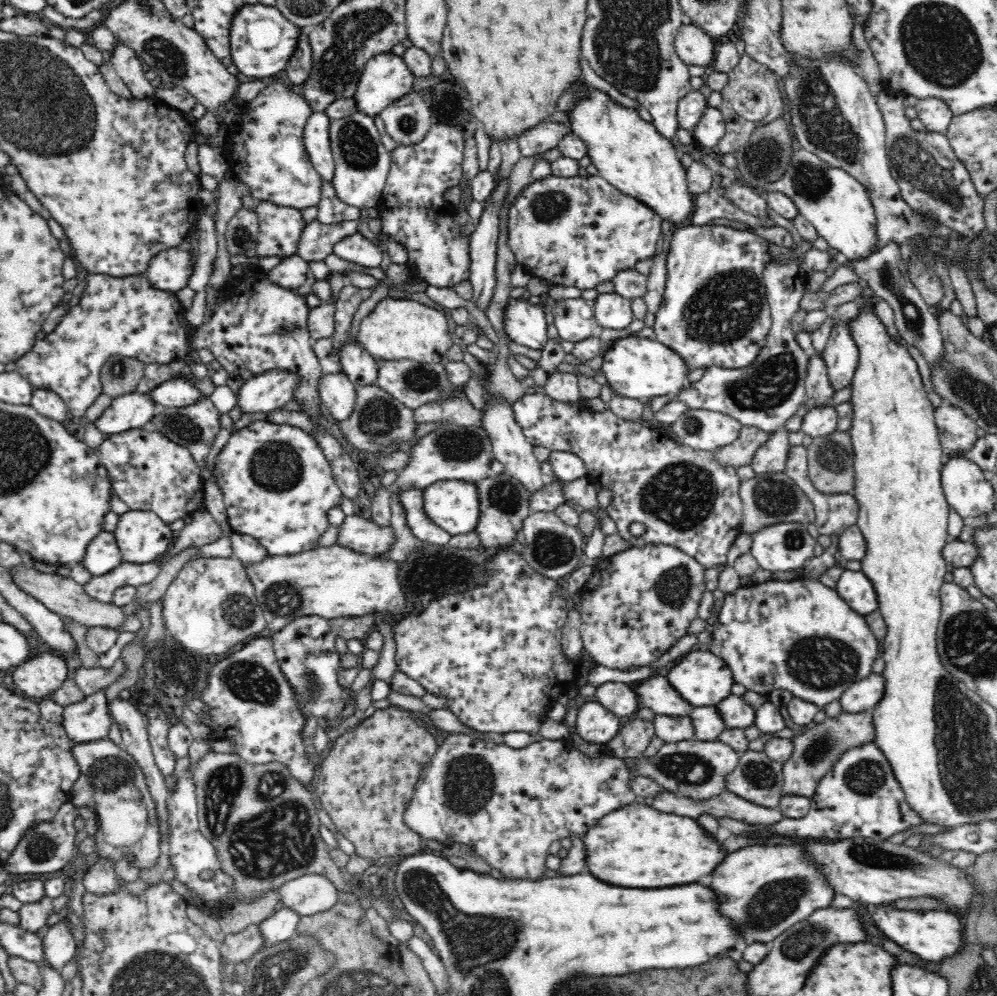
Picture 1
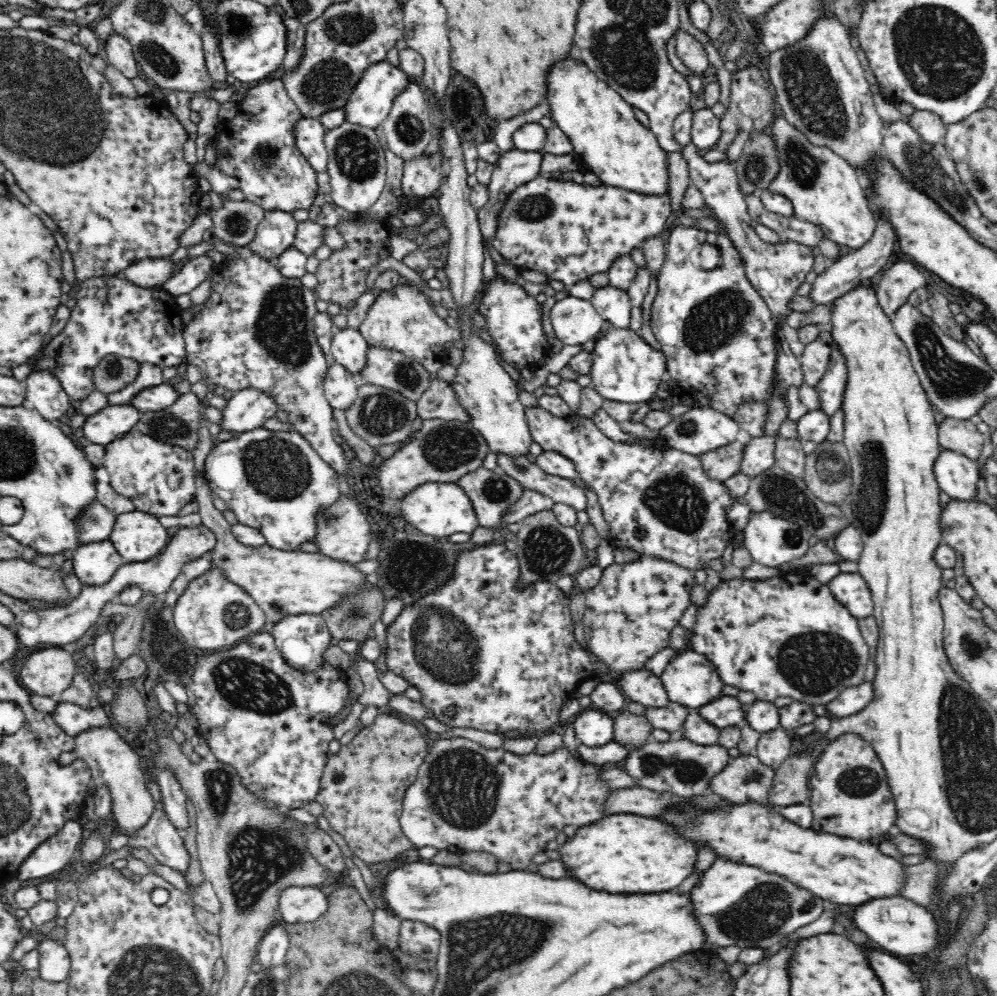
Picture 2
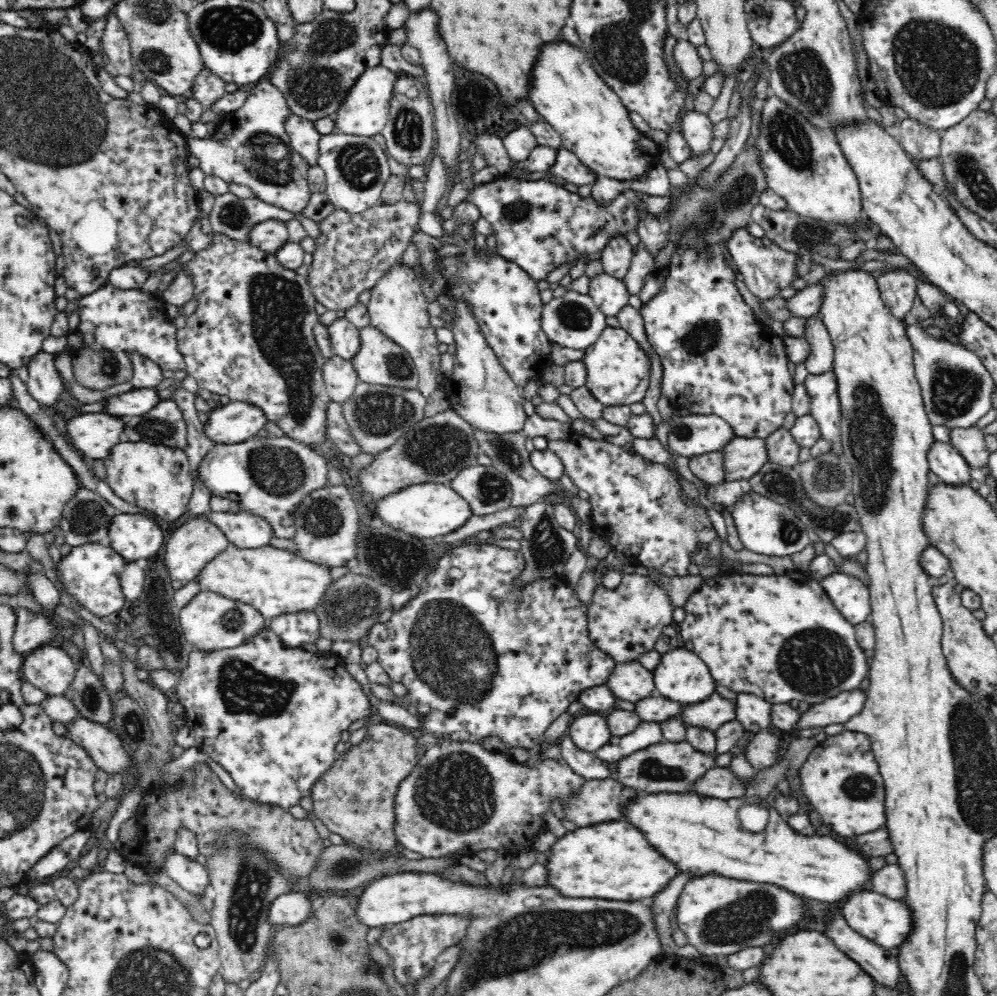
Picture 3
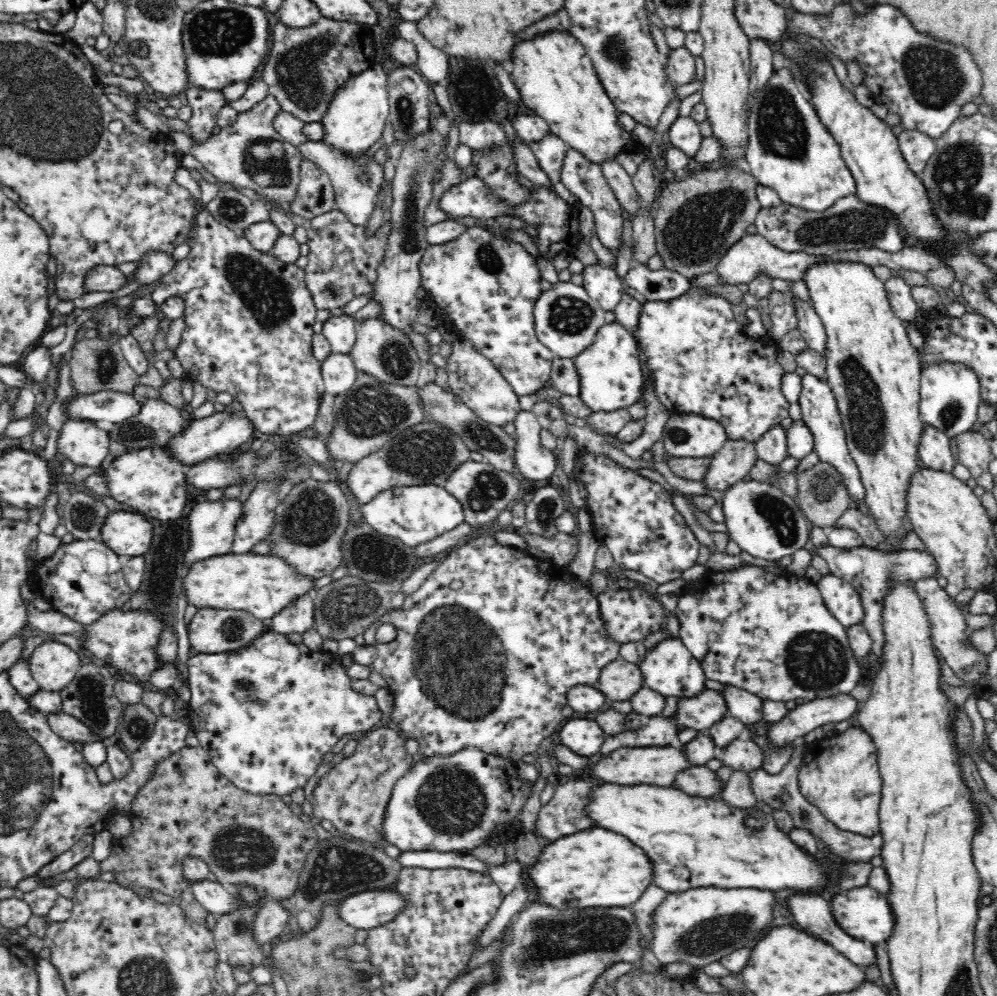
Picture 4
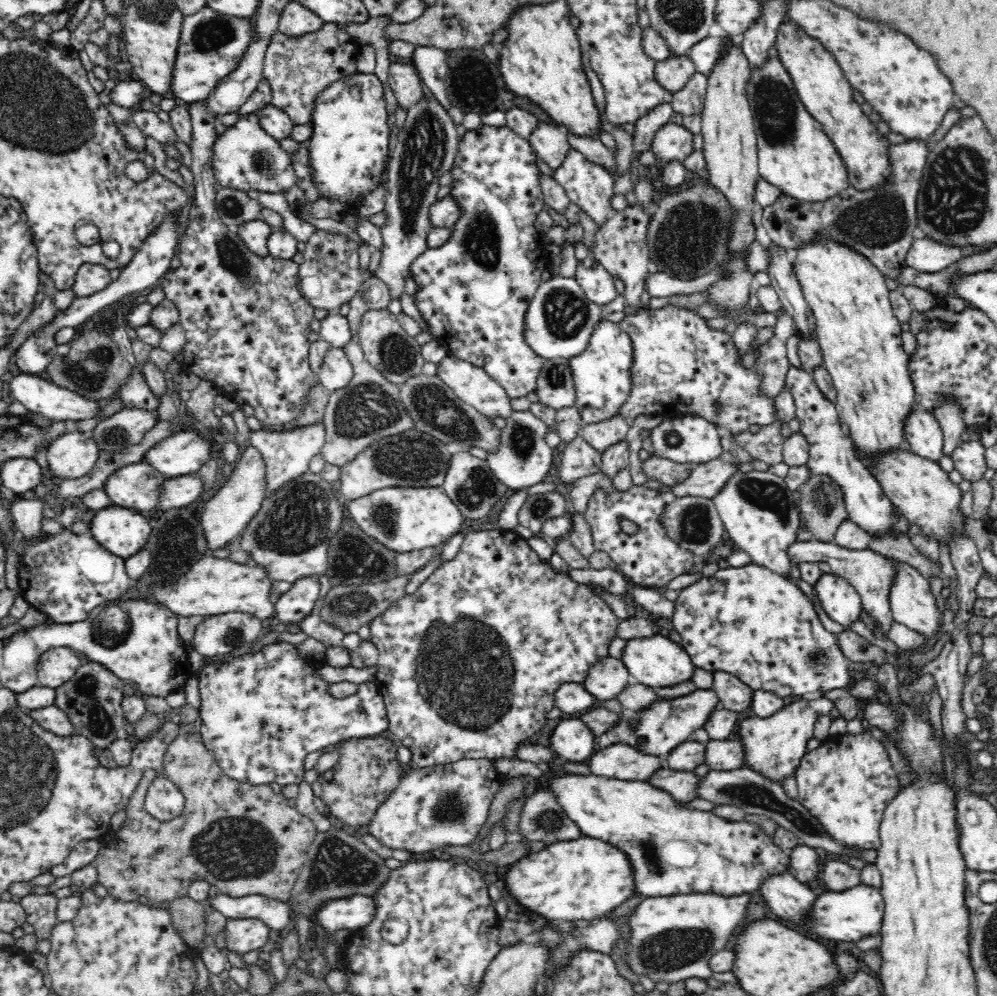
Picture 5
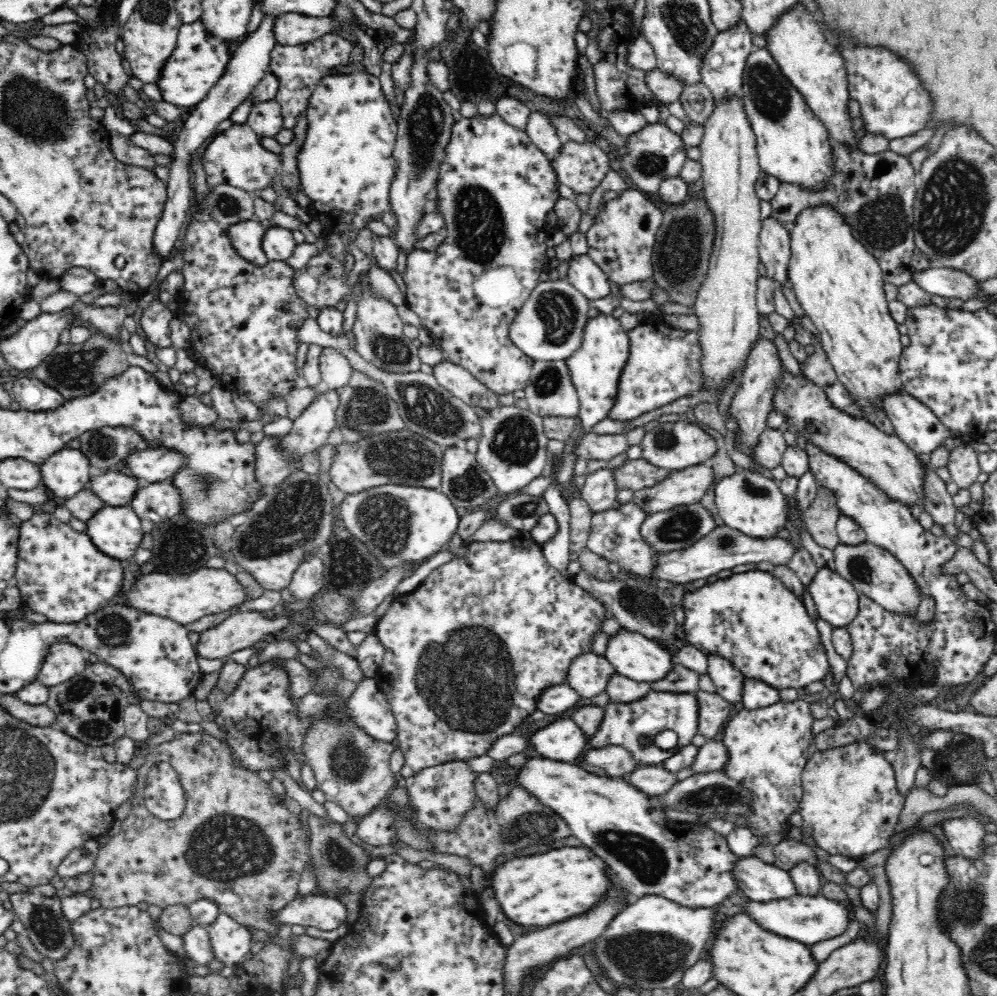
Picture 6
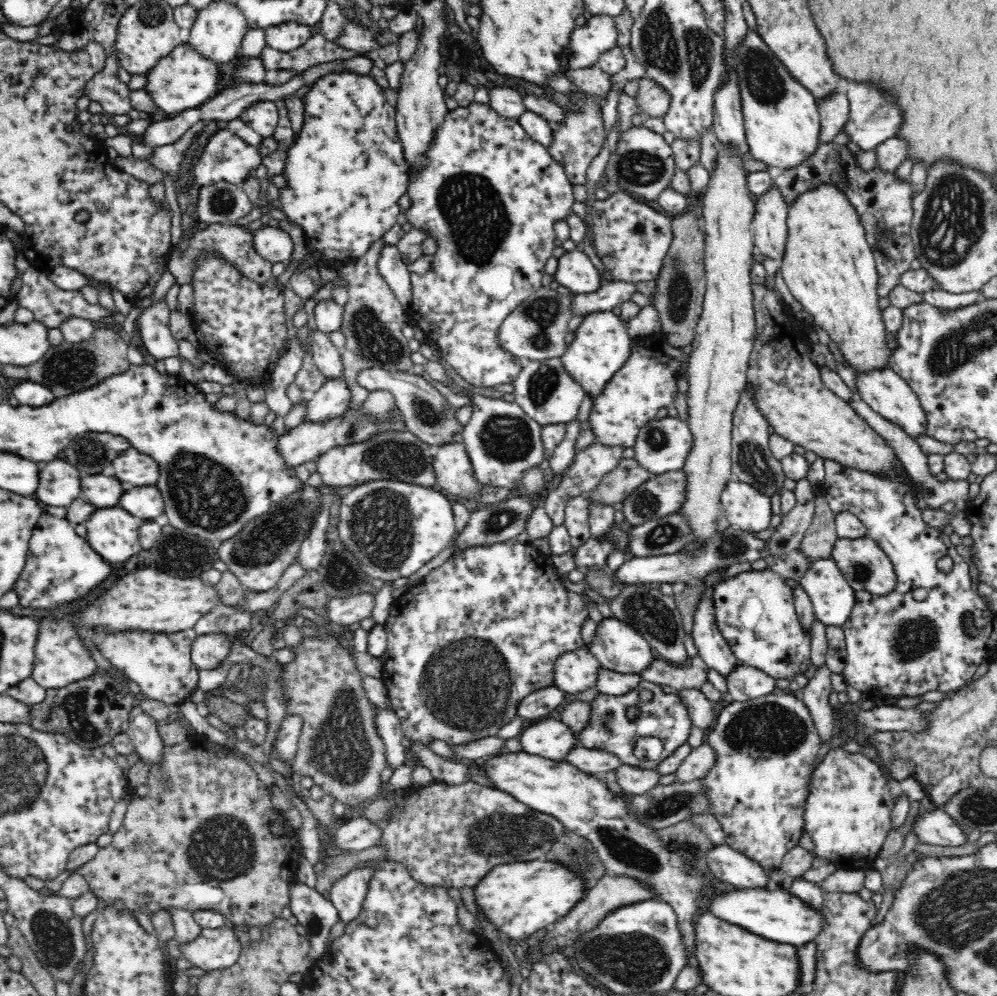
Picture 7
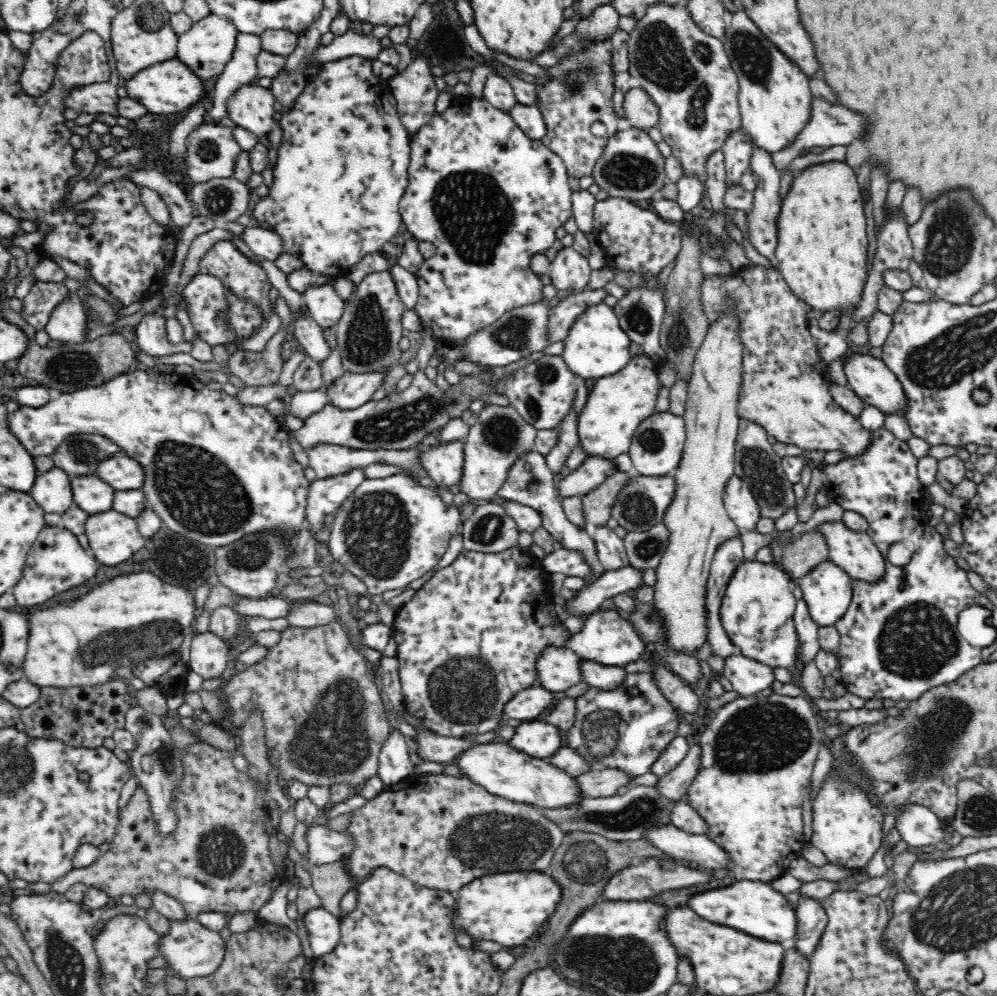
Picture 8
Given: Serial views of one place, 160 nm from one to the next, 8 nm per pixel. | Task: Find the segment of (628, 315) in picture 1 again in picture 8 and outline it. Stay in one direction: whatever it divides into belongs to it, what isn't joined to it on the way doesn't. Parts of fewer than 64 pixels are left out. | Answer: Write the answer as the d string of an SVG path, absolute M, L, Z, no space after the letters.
M571 247L557 251L554 260L549 264L551 282L557 290L586 290L592 280L592 268L588 258Z

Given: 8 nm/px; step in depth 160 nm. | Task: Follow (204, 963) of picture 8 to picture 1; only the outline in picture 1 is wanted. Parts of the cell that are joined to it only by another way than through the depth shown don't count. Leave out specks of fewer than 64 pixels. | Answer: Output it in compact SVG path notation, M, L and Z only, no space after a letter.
M304 873L279 886L280 905L292 907L300 916L328 910L338 900L337 886L324 873Z

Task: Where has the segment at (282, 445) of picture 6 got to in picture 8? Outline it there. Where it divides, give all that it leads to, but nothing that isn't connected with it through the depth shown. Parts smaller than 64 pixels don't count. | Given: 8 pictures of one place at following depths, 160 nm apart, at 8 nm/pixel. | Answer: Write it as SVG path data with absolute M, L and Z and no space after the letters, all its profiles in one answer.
M344 371L326 386L327 404L335 406L338 410L346 410L368 402L374 389L378 385L381 386L384 373Z

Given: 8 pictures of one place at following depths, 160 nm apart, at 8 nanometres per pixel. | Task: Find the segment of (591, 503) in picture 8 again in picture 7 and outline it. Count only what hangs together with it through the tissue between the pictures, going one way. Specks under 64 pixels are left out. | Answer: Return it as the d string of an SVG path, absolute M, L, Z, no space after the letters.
M623 458L612 472L605 474L594 491L586 494L586 498L596 499L608 505L622 502L626 496L632 494L636 488L648 482L654 474L642 468L633 458Z

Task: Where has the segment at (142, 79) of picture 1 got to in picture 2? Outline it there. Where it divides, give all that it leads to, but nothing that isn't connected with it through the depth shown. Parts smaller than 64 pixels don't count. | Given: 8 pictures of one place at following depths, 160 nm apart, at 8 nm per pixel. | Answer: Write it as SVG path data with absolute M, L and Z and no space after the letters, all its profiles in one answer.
M116 32L106 40L106 58L111 66L114 66L118 72L128 79L138 77L137 61L133 54L133 47L123 36Z

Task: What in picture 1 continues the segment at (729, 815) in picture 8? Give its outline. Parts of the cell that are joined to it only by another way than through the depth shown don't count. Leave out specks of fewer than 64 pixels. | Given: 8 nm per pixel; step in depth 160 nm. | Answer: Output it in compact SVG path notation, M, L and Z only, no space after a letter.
M872 672L870 676L852 684L848 690L843 692L839 698L841 708L852 713L873 710L884 698L886 684L887 681L883 674Z

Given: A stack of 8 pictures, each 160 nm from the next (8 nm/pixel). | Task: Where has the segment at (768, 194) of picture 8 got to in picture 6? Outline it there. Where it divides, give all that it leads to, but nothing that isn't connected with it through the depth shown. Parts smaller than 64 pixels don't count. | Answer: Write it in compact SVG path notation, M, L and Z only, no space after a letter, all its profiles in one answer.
M772 217L763 220L760 240L758 246L759 259L766 266L766 278L773 280L778 288L788 288L790 286L790 277L788 277L788 264L791 258L791 236L786 228L781 226Z

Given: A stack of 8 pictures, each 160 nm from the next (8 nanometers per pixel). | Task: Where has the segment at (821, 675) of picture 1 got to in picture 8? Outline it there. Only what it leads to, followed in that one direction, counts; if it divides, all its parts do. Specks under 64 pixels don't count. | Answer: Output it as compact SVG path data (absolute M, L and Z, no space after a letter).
M758 561L736 568L721 603L720 620L742 656L774 668L794 668L800 663L800 639L793 616L797 606L793 584L783 570Z

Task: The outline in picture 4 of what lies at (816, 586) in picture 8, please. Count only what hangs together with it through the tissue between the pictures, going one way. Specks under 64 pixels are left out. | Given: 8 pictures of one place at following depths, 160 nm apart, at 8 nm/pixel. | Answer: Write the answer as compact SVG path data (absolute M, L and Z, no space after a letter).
M830 574L820 578L815 585L824 598L827 608L845 627L862 622L865 611L855 584Z

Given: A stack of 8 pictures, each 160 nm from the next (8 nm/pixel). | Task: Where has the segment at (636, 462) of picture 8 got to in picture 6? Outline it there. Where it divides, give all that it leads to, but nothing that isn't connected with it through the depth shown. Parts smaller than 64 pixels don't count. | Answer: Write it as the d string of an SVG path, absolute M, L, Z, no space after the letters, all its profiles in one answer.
M688 420L677 422L660 422L652 426L642 438L640 443L642 457L650 463L672 470L682 470L692 465L707 464L710 458L718 452L718 446L714 436L704 432L696 424L689 423Z

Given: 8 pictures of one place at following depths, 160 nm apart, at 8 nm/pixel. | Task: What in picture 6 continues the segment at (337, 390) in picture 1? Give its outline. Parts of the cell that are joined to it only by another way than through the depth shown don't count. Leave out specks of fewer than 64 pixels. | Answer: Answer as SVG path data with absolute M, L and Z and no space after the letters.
M324 347L319 361L323 389L337 391L348 384L354 367L344 353L332 347Z

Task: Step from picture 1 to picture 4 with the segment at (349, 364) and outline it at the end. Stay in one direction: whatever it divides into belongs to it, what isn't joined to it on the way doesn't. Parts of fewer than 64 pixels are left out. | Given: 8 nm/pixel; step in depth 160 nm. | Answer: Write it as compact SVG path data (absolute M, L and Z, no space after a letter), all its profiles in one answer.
M332 315L323 324L322 334L334 354L350 355L357 340L356 320L353 315Z

